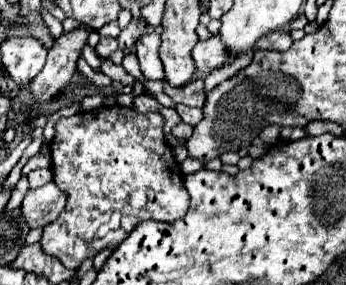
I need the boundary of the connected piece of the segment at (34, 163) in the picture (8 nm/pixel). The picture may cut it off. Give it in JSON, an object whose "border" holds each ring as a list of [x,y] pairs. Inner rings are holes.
{"border":[[[41,152],[28,160],[22,169],[22,176],[27,175],[31,170],[47,168],[51,164],[50,155],[43,155]]]}

